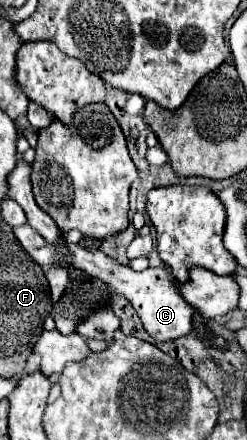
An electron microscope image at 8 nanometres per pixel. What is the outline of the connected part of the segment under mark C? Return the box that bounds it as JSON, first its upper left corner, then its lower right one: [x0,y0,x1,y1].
[69,244,193,342]

